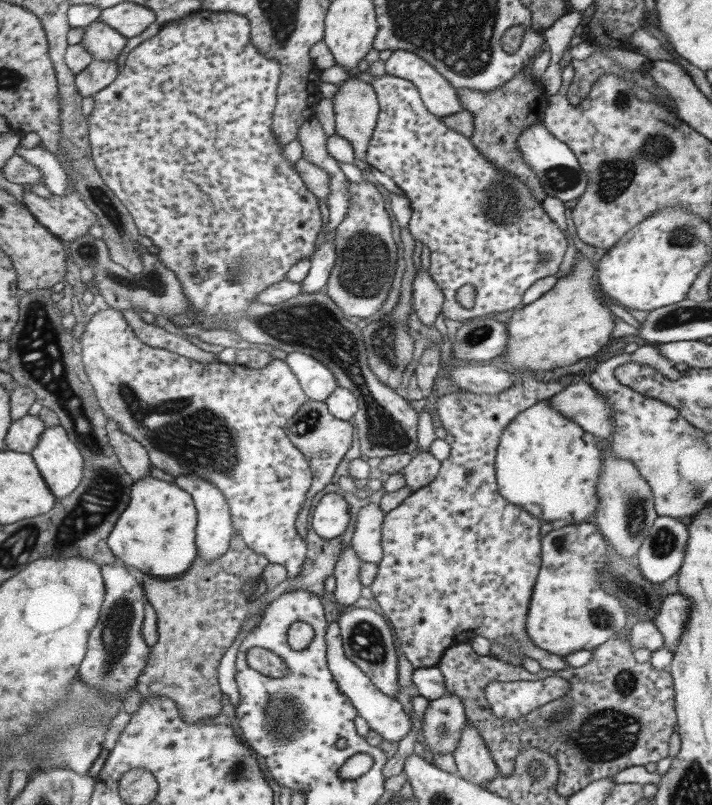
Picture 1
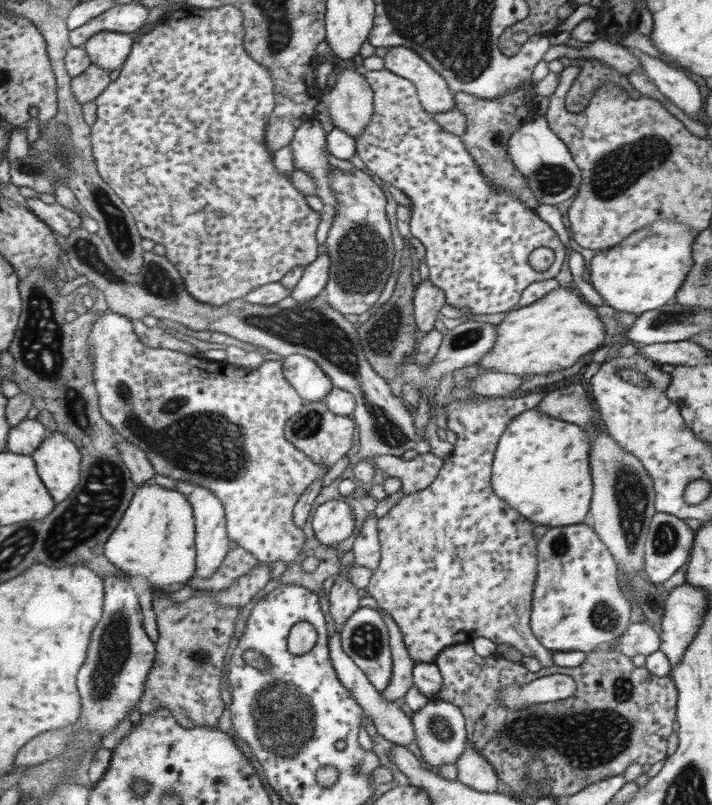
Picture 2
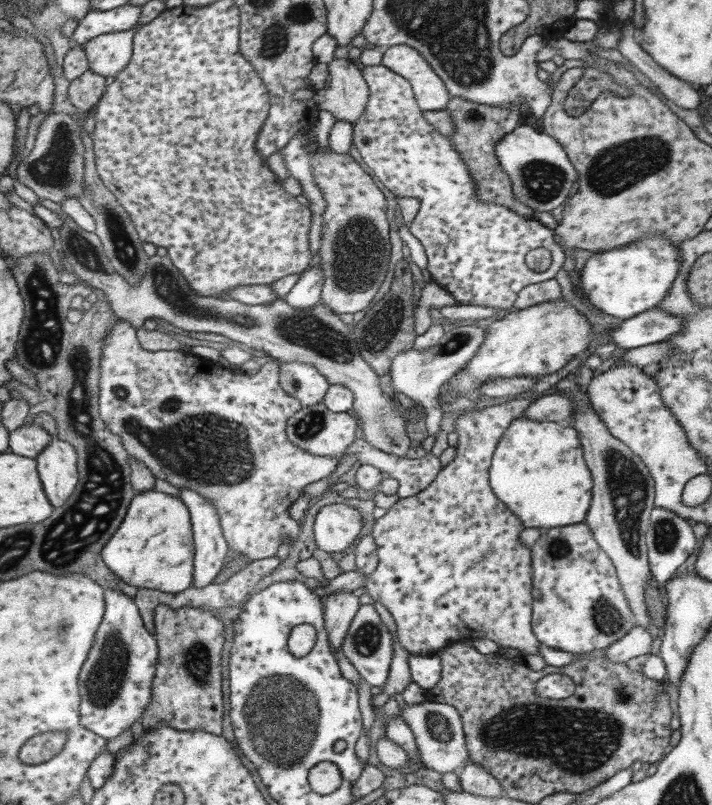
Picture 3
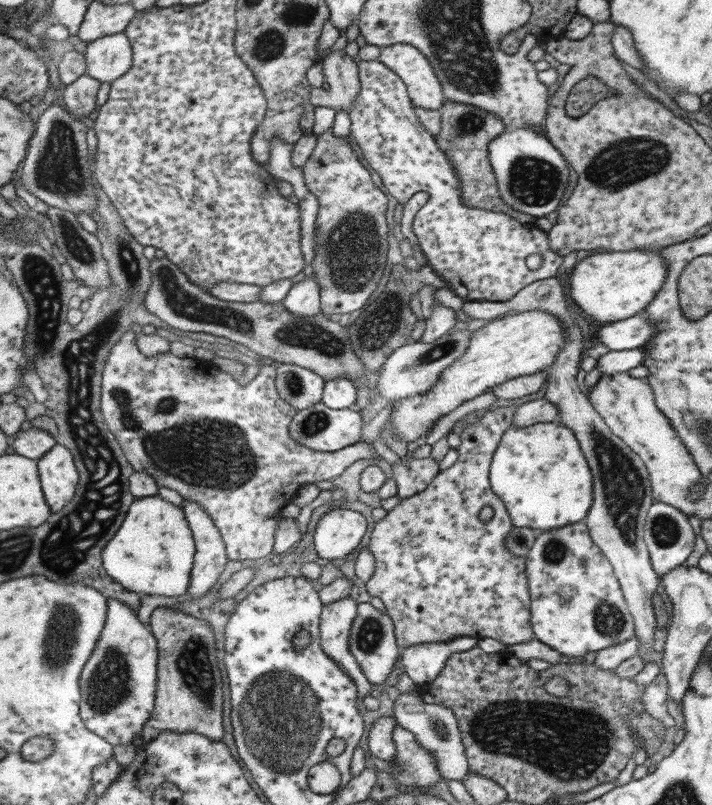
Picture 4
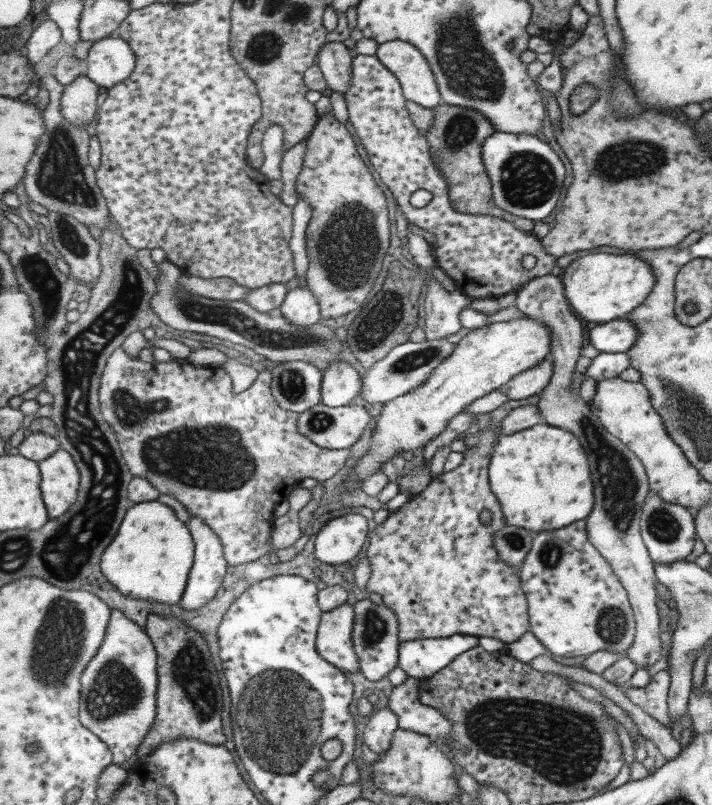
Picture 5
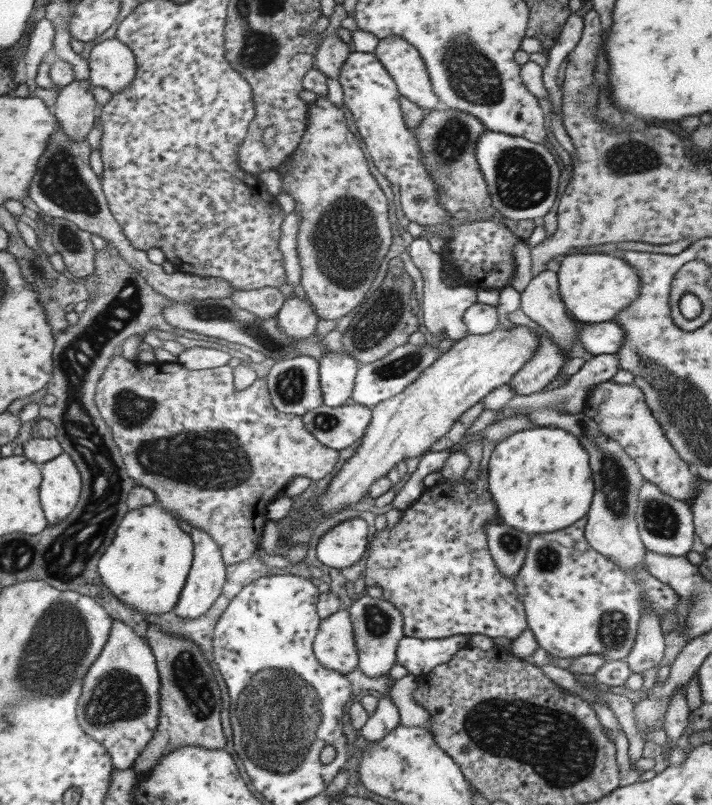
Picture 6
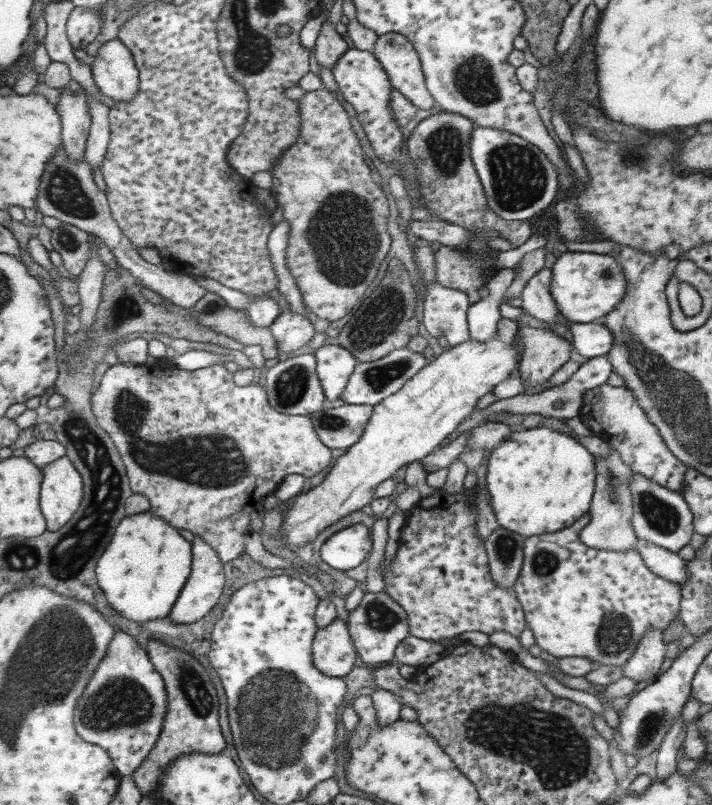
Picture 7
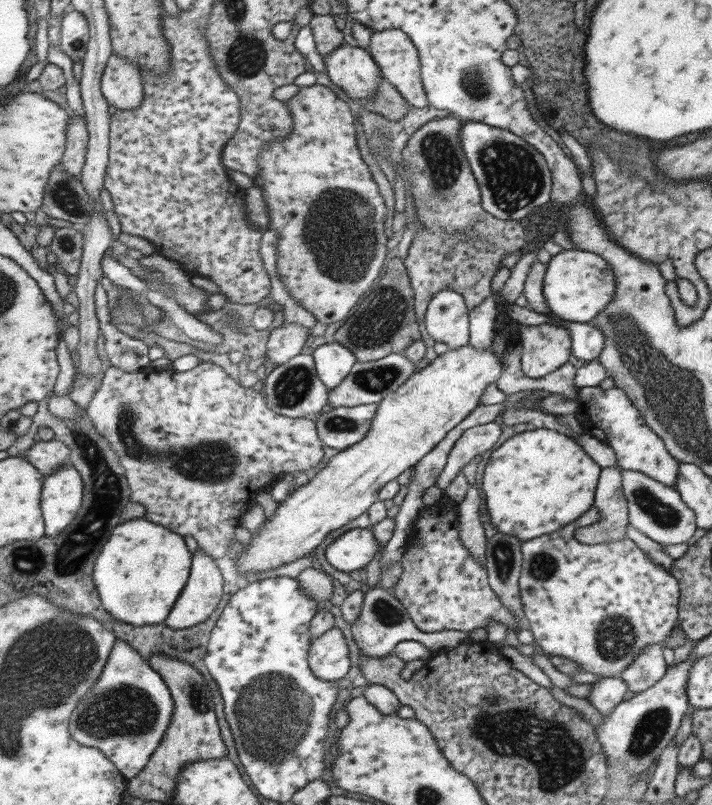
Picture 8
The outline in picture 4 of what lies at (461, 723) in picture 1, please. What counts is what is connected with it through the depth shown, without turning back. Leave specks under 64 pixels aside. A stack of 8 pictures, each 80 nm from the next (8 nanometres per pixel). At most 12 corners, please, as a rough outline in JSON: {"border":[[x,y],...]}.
{"border":[[421,692],[394,700],[397,725],[438,758],[445,779],[470,766],[457,717]]}

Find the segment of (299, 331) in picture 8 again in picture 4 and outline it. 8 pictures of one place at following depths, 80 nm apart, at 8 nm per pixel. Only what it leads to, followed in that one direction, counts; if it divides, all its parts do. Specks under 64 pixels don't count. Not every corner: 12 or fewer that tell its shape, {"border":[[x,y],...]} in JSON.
{"border":[[312,274],[295,283],[282,304],[295,316],[322,312]]}

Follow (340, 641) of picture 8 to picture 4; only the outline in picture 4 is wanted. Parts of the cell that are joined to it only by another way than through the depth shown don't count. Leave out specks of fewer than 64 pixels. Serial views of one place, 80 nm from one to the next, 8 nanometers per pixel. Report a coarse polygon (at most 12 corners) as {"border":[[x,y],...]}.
{"border":[[351,597],[325,604],[320,622],[325,653],[356,681],[365,702],[376,686],[349,652],[358,615]]}

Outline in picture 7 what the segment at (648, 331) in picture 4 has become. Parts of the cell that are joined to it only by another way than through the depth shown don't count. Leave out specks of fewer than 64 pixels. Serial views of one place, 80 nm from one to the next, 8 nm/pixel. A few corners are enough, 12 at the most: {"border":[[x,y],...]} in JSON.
{"border":[[600,321],[567,324],[579,356],[595,358],[611,348],[611,333]]}

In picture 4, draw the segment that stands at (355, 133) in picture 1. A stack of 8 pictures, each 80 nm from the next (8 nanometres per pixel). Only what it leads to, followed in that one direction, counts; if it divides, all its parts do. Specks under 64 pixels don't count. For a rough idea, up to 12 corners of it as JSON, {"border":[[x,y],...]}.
{"border":[[331,50],[323,62],[329,90],[311,104],[349,114],[361,94],[358,61]]}

